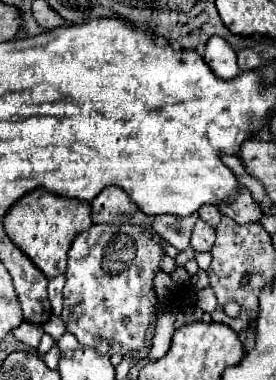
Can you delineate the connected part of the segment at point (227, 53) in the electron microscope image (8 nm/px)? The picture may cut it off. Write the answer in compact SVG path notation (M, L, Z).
M220 36L208 38L204 50L204 62L210 66L214 74L220 74L220 78L234 78L240 74L240 68L236 64L236 52Z

